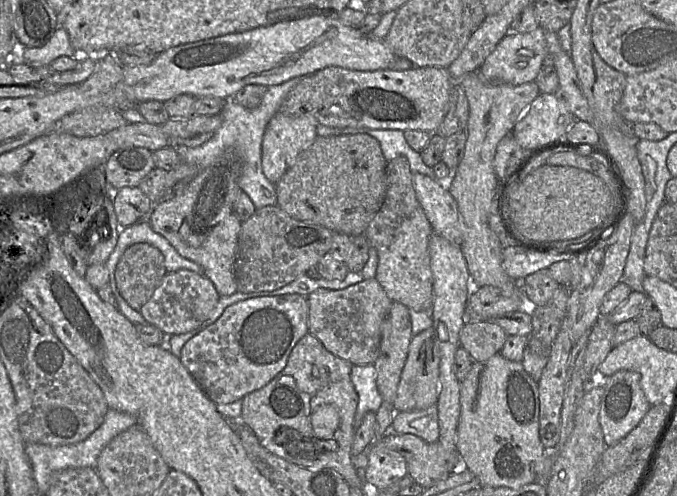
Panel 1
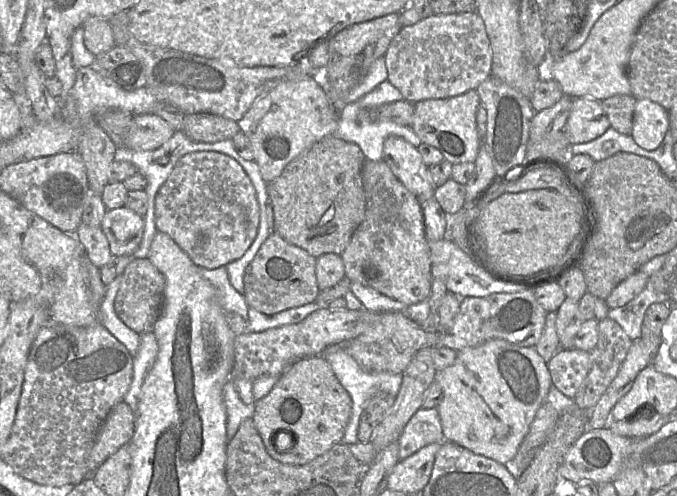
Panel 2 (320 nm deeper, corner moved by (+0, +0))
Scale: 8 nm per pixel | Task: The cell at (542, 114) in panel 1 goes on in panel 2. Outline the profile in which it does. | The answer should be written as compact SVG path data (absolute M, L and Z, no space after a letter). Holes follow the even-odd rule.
M573 97L571 112L562 128L572 144L585 143L601 136L610 122L601 102L591 97Z

